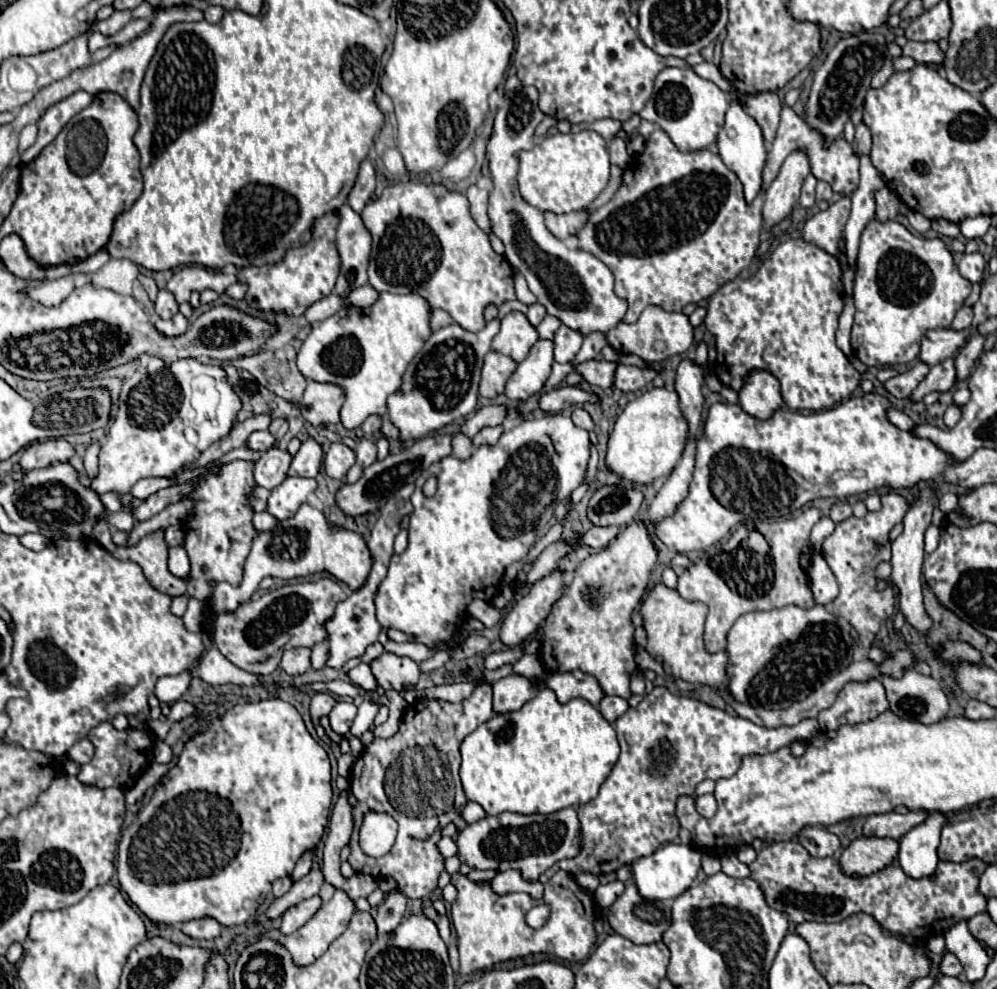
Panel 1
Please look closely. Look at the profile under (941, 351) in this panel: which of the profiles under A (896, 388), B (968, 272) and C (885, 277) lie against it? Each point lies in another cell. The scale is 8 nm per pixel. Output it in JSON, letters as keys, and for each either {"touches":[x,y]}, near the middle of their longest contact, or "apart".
{"A":{"touches":[925,364]},"B":"apart","C":{"touches":[924,335]}}

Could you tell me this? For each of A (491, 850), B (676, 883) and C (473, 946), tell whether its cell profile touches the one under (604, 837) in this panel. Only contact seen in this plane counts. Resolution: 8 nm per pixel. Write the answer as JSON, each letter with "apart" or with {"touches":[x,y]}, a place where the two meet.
{"A":{"touches":[575,854]},"B":{"touches":[652,853]},"C":{"touches":[556,872]}}

